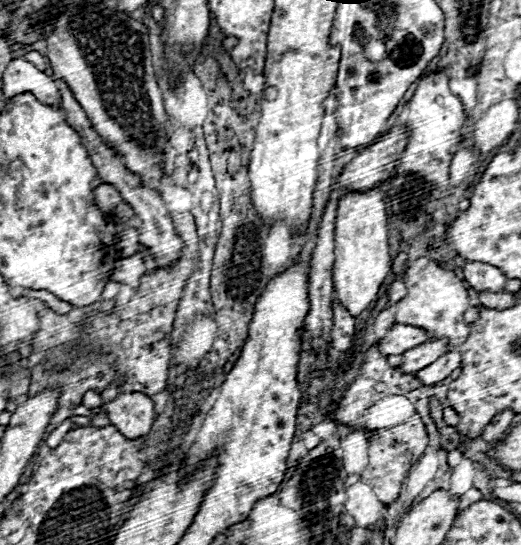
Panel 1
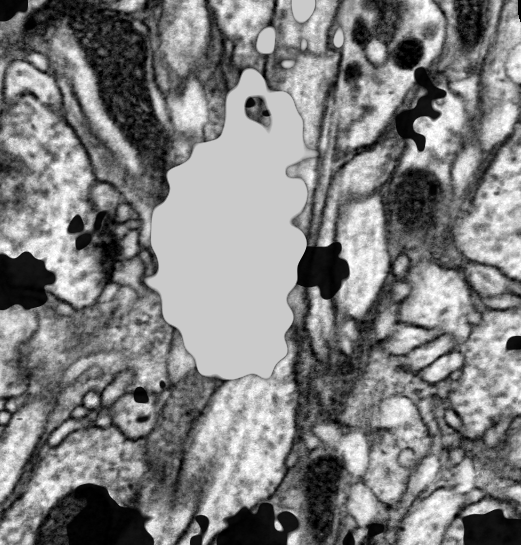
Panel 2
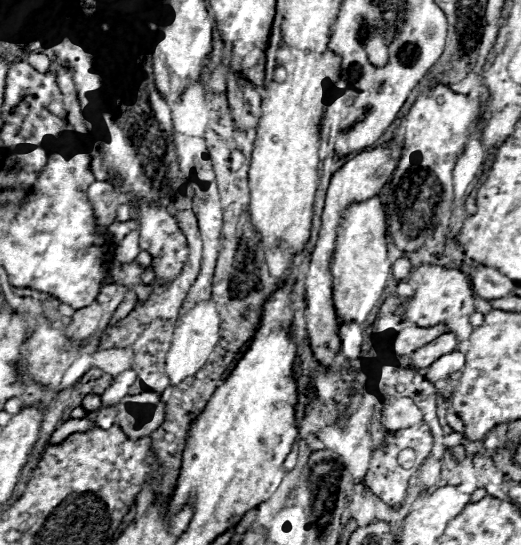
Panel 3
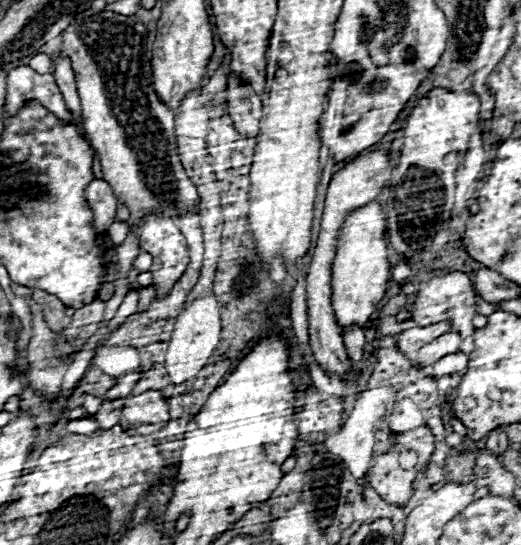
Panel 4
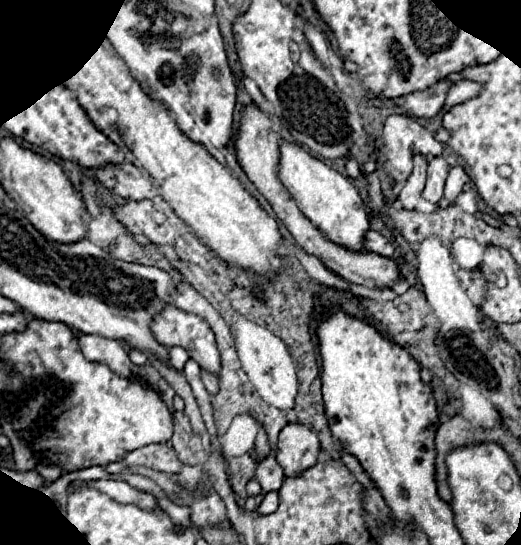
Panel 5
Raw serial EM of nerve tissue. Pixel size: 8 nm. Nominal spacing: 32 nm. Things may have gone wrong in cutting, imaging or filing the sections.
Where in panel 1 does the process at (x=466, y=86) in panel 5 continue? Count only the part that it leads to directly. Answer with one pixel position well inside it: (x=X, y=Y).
(x=490, y=300)

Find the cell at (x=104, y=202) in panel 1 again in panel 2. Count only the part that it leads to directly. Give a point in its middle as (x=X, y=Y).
(x=105, y=199)

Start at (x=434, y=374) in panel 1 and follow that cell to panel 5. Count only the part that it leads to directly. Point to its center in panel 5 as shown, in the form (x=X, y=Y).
(x=455, y=183)

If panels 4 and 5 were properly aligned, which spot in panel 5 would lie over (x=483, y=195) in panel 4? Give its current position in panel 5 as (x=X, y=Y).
(x=344, y=52)

